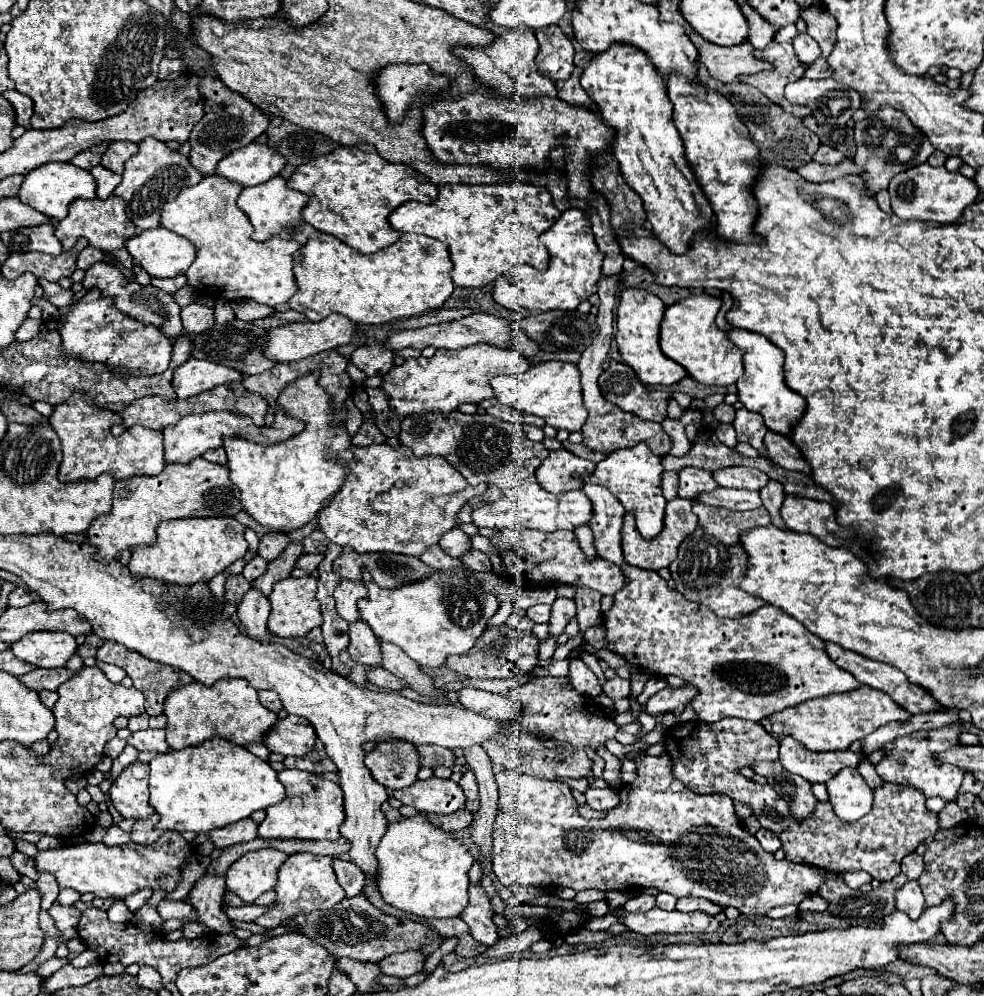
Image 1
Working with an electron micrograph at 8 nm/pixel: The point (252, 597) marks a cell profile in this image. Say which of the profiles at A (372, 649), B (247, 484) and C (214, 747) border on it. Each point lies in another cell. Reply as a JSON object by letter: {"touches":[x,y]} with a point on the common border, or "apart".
{"A":"apart","B":"apart","C":"apart"}

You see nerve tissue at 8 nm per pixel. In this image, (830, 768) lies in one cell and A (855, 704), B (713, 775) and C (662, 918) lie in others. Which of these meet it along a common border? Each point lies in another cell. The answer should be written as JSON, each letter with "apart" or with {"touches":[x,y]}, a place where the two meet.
{"A":{"touches":[798,742]},"B":{"touches":[778,749]},"C":"apart"}

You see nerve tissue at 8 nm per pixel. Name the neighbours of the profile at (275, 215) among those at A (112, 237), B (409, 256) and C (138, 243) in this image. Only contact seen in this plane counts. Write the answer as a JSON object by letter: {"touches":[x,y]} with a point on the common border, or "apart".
{"A":"apart","B":{"touches":[309,238]},"C":"apart"}

